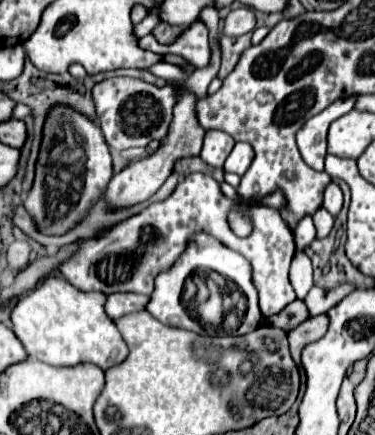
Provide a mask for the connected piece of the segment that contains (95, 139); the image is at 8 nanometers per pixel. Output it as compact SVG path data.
M51 107L43 123L43 139L35 163L35 181L25 207L45 235L63 235L81 221L111 181L111 153L97 123L73 107Z

